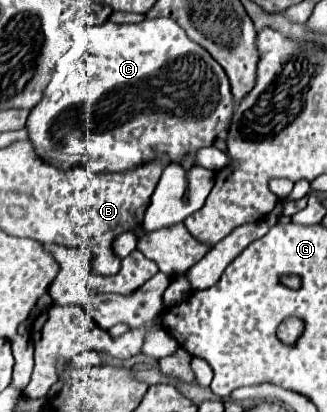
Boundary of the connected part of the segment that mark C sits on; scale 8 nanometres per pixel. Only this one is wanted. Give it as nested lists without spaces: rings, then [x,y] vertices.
[[[159,17],[159,19],[145,19],[141,23],[123,23],[123,25],[113,23],[113,21],[105,21],[103,25],[91,27],[91,47],[89,47],[89,51],[77,61],[77,69],[69,71],[65,83],[57,91],[53,91],[51,95],[45,93],[41,103],[33,107],[33,111],[31,111],[29,119],[27,119],[27,127],[29,127],[29,139],[33,141],[37,153],[43,159],[47,159],[49,163],[59,165],[63,169],[83,165],[93,173],[103,173],[103,171],[115,173],[115,171],[127,171],[127,169],[131,169],[135,165],[147,163],[157,153],[167,153],[171,163],[179,163],[183,155],[191,155],[199,147],[211,145],[217,137],[225,139],[233,109],[235,109],[235,101],[233,101],[233,95],[231,95],[231,85],[229,85],[227,75],[225,75],[225,69],[201,45],[191,41],[173,19]]]

